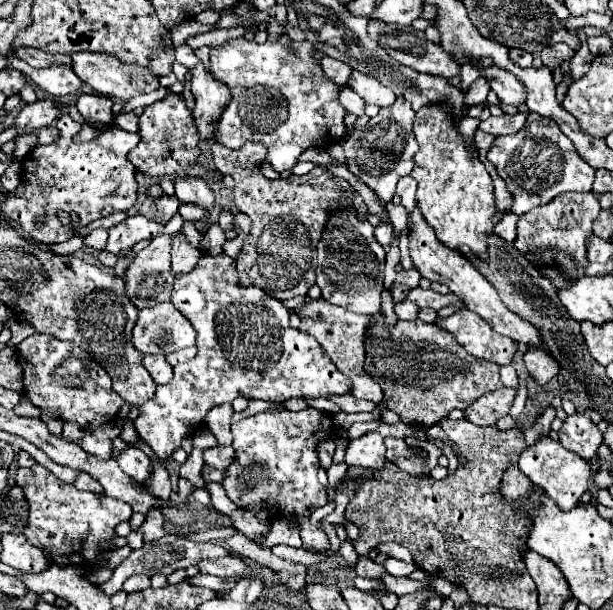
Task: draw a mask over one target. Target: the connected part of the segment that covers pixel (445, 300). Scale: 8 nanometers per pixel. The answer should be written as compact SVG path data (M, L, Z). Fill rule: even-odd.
M420 287L412 289L412 291L408 293L408 299L414 301L416 305L420 305L420 307L432 307L432 309L436 309L436 311L442 309L442 307L456 307L456 309L464 309L464 307L466 307L454 293L440 295L440 293L434 293L432 289L424 291L424 289L420 289Z

